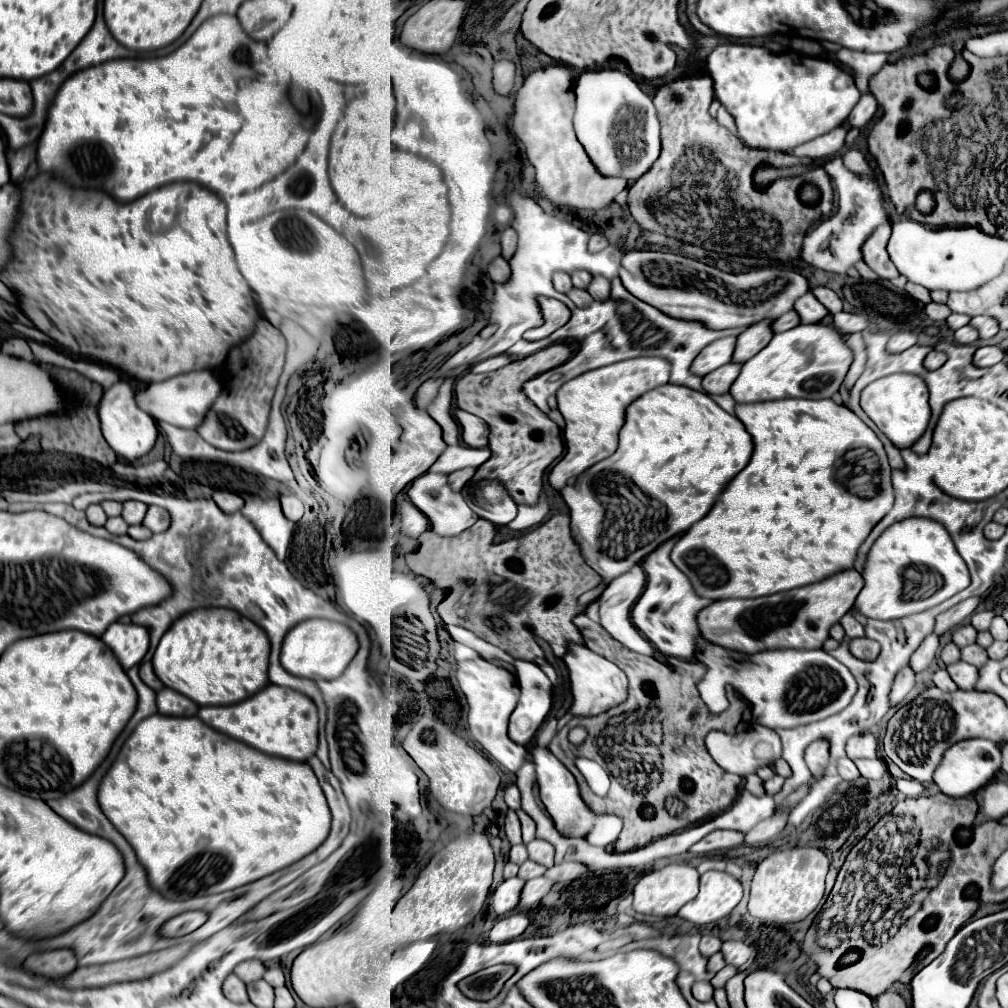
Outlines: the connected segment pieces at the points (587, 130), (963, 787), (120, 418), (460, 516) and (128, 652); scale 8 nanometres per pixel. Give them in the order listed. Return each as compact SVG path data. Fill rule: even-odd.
M618 70L580 74L576 80L574 128L592 164L606 176L638 180L652 168L662 150L660 120L654 112L652 96L632 76Z
M970 738L970 740L956 742L954 746L950 746L946 750L942 764L938 766L938 770L934 774L934 782L940 786L940 790L946 796L952 796L952 798L970 796L972 792L982 788L988 780L992 780L994 774L1000 770L1000 762L1002 762L1000 748L1002 748L1002 744L986 740L986 738Z
M116 382L114 386L110 386L104 392L100 406L98 406L98 418L100 418L102 434L104 434L106 442L116 452L116 456L120 456L124 460L130 460L130 462L138 460L140 456L144 456L146 452L152 450L152 446L158 438L156 422L134 404L134 390L126 382Z
M426 472L426 474L418 476L418 478L410 484L408 496L410 496L412 504L428 516L430 526L432 526L432 530L434 530L438 536L458 536L460 532L464 532L466 528L470 528L470 526L478 520L478 514L468 506L468 502L464 500L464 496L462 496L460 492L454 492L454 490L448 486L448 478L446 478L444 474Z
M114 622L102 634L102 640L112 648L124 670L130 670L138 664L148 652L148 630L136 624Z

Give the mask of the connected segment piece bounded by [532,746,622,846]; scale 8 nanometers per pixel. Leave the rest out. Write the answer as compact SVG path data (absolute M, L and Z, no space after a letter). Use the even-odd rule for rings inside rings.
M532 748L532 762L536 766L536 782L540 788L540 800L546 806L548 814L552 816L558 832L564 836L576 836L584 838L594 846L608 846L614 844L620 830L622 830L622 820L618 816L610 814L596 814L592 812L586 802L580 798L578 784L574 776L566 770L566 766L548 750L548 748Z

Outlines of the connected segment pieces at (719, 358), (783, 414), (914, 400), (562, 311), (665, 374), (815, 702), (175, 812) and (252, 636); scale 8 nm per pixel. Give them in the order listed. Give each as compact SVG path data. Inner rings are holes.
M726 338L726 340L716 340L714 344L706 346L698 358L694 360L692 364L692 372L696 376L706 376L710 374L712 370L728 364L732 360L732 354L734 354L734 348L736 348L736 338Z
M830 398L736 404L736 416L754 440L752 458L712 510L682 534L670 556L690 578L694 590L710 600L758 598L816 584L854 568L858 548L894 504L892 470L874 430L850 408Z
M890 374L874 380L864 388L860 406L896 448L910 448L924 434L930 420L928 388L926 382L916 374Z
M542 298L542 314L544 314L544 324L538 328L530 328L524 334L526 340L542 340L570 320L570 310L562 302L552 298Z
M630 358L598 370L584 372L558 390L558 410L564 416L566 454L548 472L548 484L562 490L570 478L580 476L596 462L608 458L618 448L618 432L624 424L626 406L644 392L666 384L670 378L670 362L666 358Z
M698 638L696 658L708 666L708 672L698 682L698 692L712 714L718 714L724 710L724 686L732 684L734 690L740 692L750 702L753 721L762 726L768 726L772 730L794 728L800 724L810 724L810 722L828 718L840 712L842 708L846 708L856 694L856 680L850 674L850 670L824 650L770 650L770 652L748 655L710 646L706 644L706 640Z
M152 714L152 716L144 718L134 728L130 738L124 742L116 762L112 764L108 774L102 778L102 784L98 790L98 802L100 802L100 808L106 814L106 818L118 828L118 832L122 832L122 836L134 848L138 862L148 872L150 886L170 900L186 900L196 894L208 896L208 894L234 890L248 882L260 880L276 870L282 870L282 868L294 864L296 860L308 856L312 850L316 850L328 838L330 822L332 822L332 814L330 814L326 796L318 784L314 770L306 762L292 762L292 760L270 756L270 754L262 754L260 750L254 750L252 746L246 746L244 742L238 742L218 730L212 730L196 716L194 718L170 718L170 716L162 716L162 714Z
M198 608L180 616L166 630L154 652L152 664L156 676L162 680L164 686L182 692L200 706L226 706L246 700L248 696L252 696L254 692L262 690L268 684L268 656L270 656L270 640L268 634L258 624L244 618L236 610Z

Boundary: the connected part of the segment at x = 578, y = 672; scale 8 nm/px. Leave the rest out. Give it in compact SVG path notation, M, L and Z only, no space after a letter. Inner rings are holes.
M568 642L568 652L564 654L564 664L568 668L568 678L570 678L570 692L572 692L572 706L570 714L572 716L598 716L620 702L626 700L626 674L618 670L610 660L604 660L584 644Z

